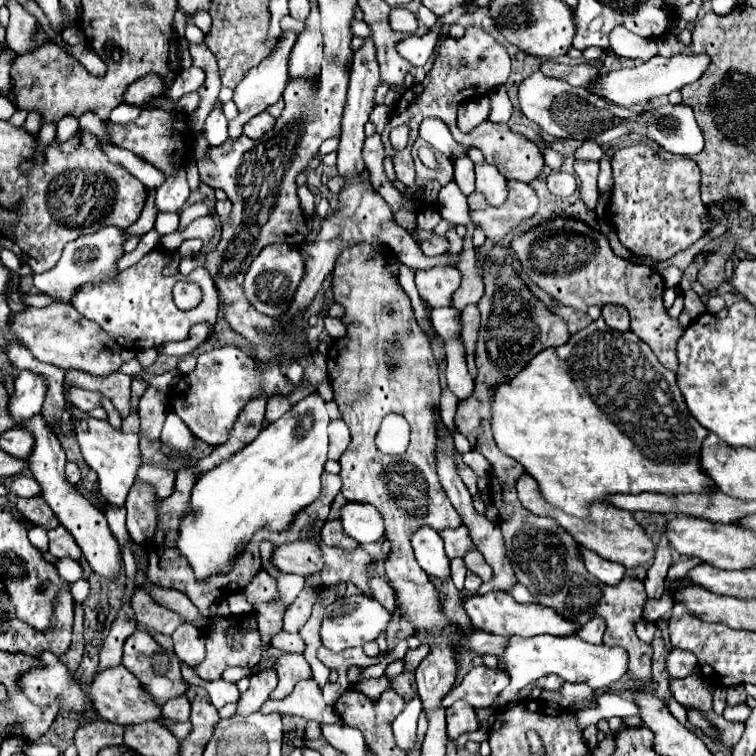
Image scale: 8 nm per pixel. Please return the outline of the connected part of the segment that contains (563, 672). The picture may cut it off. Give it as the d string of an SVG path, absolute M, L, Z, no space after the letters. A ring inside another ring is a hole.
M511 636L509 644L505 648L505 654L501 656L507 662L507 674L510 676L510 684L498 697L499 707L512 707L523 699L519 695L531 680L537 680L547 674L557 674L563 680L571 684L585 682L595 690L607 688L609 684L621 680L627 674L627 650L621 646L605 646L605 644L589 644L581 640L579 636L533 636L533 638L521 638Z

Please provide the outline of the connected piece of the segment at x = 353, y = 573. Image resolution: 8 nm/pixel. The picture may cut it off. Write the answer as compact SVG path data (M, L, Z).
M311 538L317 540L323 552L325 566L321 572L307 576L307 586L329 586L339 582L353 582L357 588L369 588L369 568L371 564L377 562L367 550L357 546L355 550L341 550L341 548L329 548L321 542L321 538Z

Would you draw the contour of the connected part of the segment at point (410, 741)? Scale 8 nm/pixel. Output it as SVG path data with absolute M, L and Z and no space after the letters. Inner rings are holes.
M413 696L411 702L405 704L405 710L393 722L395 744L399 744L399 748L405 754L415 750L415 746L417 746L417 718L419 718L419 712L421 712L421 700L417 696Z

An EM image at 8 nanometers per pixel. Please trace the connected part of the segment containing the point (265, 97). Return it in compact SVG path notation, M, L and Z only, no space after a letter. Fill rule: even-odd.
M283 32L279 42L277 42L277 52L273 52L269 58L265 58L259 66L251 68L247 72L247 76L235 86L233 102L235 102L237 110L239 110L239 114L237 114L237 118L233 118L229 122L229 140L239 140L243 136L243 126L253 116L267 110L271 104L275 104L281 98L281 94L283 94L285 86L287 86L287 80L289 80L289 76L287 76L287 60L289 60L289 52L291 52L295 40L297 40L297 36L293 32Z

